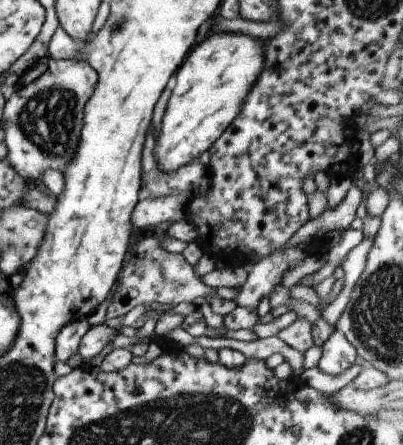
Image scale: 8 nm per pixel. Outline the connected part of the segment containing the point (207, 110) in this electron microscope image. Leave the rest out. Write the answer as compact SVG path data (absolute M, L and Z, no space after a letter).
M214 34L184 58L176 72L176 86L168 100L152 152L152 163L160 172L172 174L209 150L238 116L260 70L262 42L242 34Z

